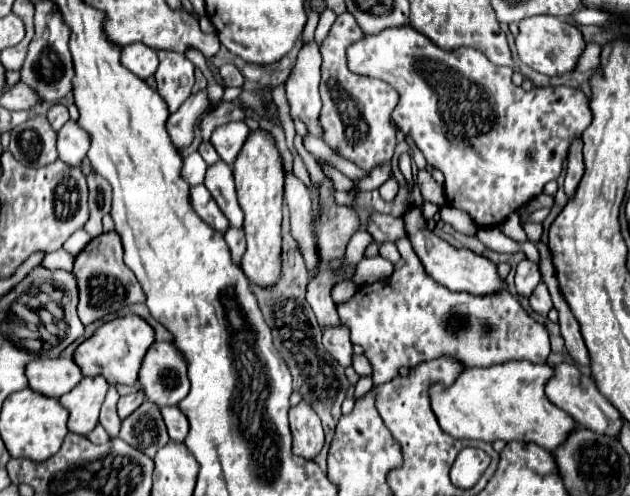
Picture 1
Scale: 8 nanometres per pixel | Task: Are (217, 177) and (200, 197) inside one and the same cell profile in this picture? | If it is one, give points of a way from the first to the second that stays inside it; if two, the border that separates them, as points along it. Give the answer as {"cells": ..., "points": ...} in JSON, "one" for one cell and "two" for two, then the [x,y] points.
{"cells":"two","points":[[203,185],[209,190],[211,197],[218,203],[219,209],[229,220],[230,226]]}

